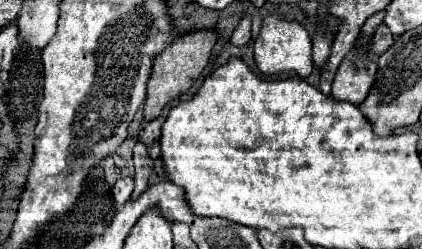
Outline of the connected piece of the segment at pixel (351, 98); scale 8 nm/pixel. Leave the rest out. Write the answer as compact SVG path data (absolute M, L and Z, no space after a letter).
M349 53L335 75L331 97L335 101L349 101L353 105L361 105L375 83L375 71L375 61L365 59L357 53Z

